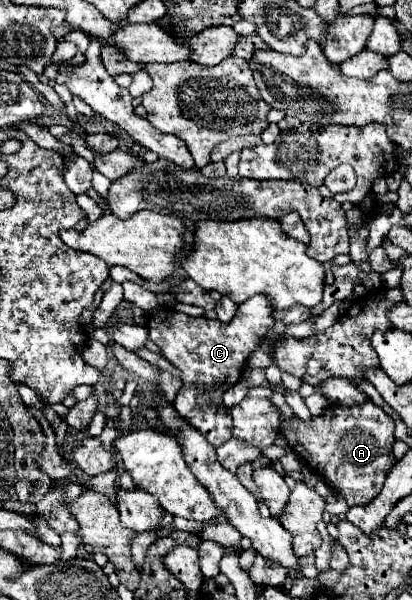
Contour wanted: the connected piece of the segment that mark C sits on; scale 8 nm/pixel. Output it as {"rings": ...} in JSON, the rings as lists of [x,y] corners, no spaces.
{"rings":[[[255,295],[241,303],[229,325],[205,317],[189,317],[177,311],[169,311],[165,319],[161,319],[161,309],[151,311],[149,337],[161,349],[163,357],[181,371],[181,389],[173,405],[213,447],[223,445],[233,429],[233,419],[221,397],[241,379],[245,359],[259,347],[259,331],[265,333],[275,323],[273,311],[275,307],[265,295]]]}

